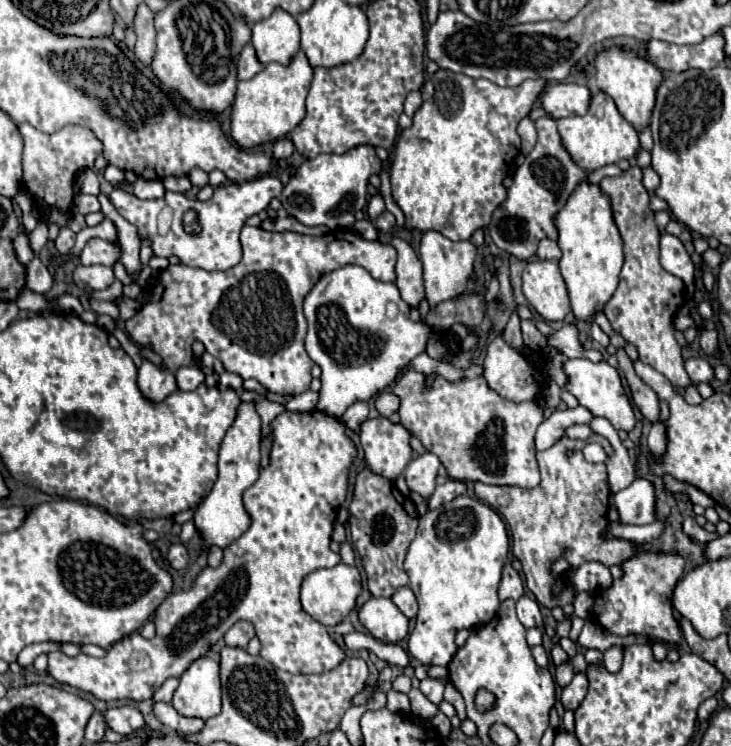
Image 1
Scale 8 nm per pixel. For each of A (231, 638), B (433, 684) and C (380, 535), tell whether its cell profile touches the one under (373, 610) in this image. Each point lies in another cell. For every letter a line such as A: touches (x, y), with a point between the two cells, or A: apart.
A: apart
B: apart
C: touches (381, 596)

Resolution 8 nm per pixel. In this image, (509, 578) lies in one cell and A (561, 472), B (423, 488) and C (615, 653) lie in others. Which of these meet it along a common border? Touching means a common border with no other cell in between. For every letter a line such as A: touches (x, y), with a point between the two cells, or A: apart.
A: touches (523, 578)
B: apart
C: apart

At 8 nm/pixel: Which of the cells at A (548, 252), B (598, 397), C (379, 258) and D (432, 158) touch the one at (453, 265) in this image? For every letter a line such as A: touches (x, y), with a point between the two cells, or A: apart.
A: apart
B: apart
C: apart
D: touches (445, 236)

